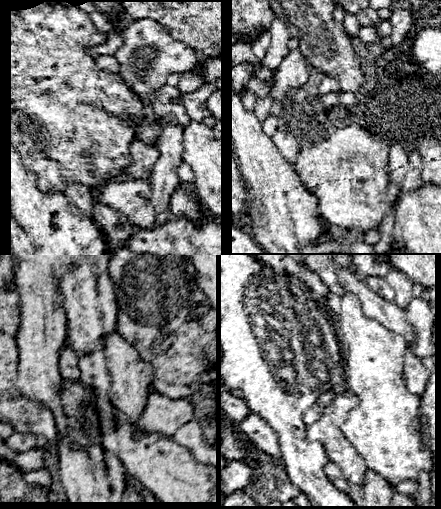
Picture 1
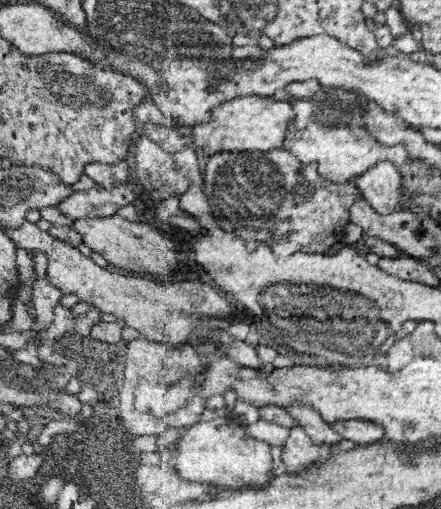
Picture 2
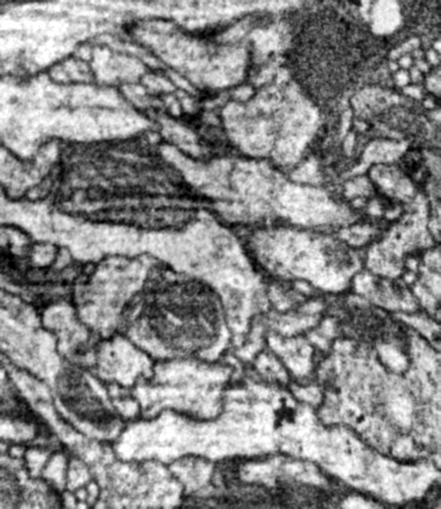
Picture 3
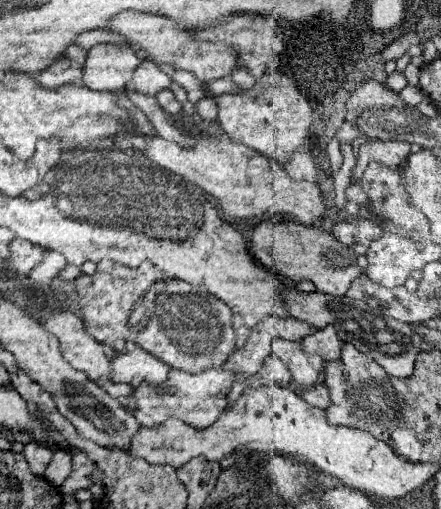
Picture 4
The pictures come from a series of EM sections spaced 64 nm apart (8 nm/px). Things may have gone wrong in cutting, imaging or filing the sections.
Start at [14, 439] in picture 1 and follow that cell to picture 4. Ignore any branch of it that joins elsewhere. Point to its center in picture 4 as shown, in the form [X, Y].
[83, 475]

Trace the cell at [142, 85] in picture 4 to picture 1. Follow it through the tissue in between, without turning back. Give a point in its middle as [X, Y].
[402, 287]

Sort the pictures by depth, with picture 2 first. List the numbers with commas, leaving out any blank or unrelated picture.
2, 1, 3, 4

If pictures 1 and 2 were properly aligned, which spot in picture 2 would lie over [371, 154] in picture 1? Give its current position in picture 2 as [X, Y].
[145, 415]

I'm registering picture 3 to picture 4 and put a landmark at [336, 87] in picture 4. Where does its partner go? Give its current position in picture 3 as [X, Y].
[338, 89]

